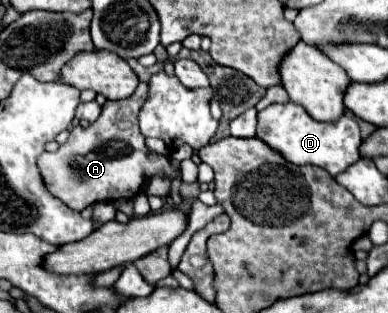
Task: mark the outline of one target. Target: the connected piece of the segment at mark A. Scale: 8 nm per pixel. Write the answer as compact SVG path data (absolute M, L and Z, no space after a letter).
M139 83L137 91L123 99L123 101L105 101L103 109L101 109L101 115L95 123L87 125L87 127L73 127L73 131L69 133L69 139L65 145L61 145L55 153L43 153L39 157L39 169L41 169L41 175L43 175L43 181L47 185L47 189L59 197L67 207L75 209L75 211L81 211L85 209L87 205L95 203L95 201L115 201L115 199L133 199L143 183L155 175L163 175L167 179L171 179L171 163L167 157L161 157L153 151L149 151L145 147L145 137L141 135L139 127L137 127L137 113L145 101L149 93L149 85L147 83Z

